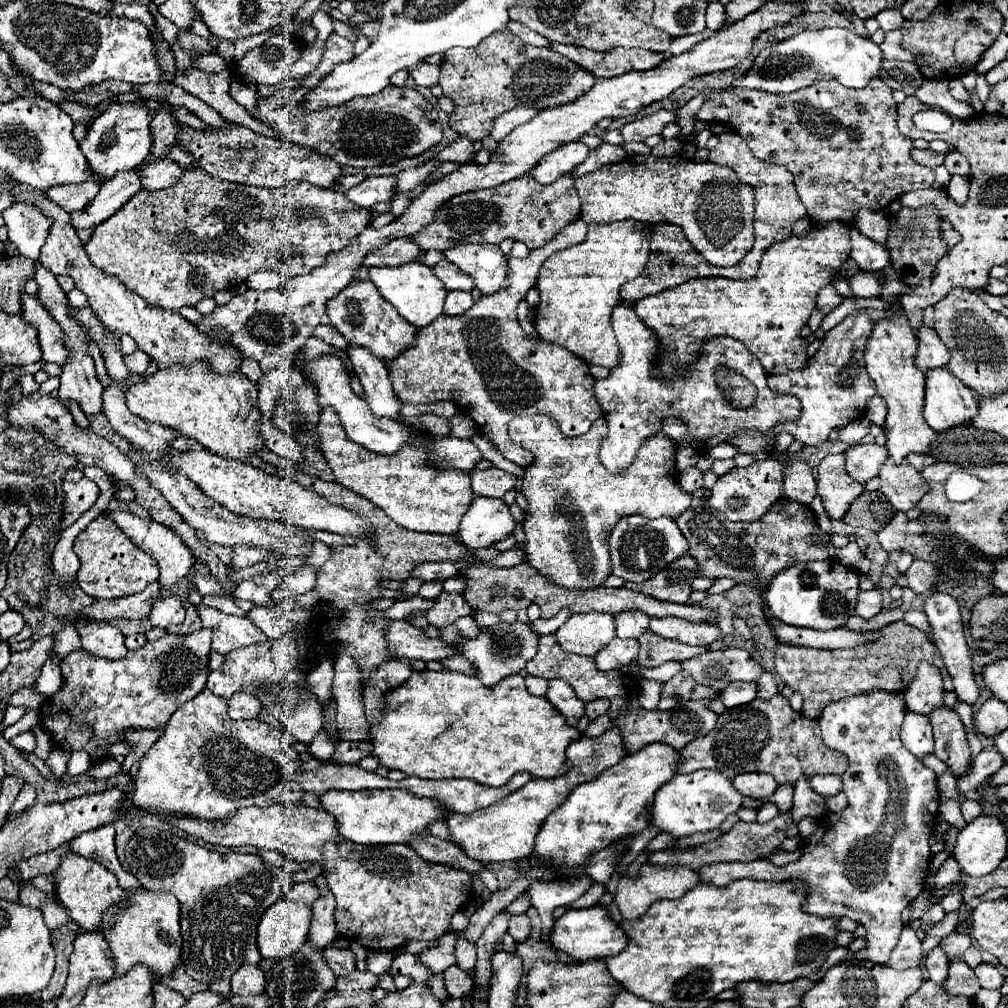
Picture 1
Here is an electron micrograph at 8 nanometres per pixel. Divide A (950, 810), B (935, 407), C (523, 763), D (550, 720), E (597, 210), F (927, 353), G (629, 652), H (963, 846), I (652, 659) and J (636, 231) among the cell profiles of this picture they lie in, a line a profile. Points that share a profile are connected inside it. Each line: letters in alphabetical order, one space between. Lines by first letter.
A
B
C D
E
F
G
H
I
J

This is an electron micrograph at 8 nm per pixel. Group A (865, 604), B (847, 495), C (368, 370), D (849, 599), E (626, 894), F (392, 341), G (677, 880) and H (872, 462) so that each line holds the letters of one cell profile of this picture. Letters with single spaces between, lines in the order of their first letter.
A
B
C
D
E G
F
H

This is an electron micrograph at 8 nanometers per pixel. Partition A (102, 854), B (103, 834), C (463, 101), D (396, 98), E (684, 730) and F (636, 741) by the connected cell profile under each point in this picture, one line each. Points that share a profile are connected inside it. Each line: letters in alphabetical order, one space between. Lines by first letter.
A B
C
D
E F

